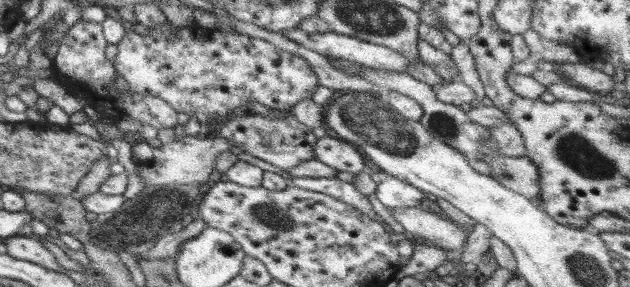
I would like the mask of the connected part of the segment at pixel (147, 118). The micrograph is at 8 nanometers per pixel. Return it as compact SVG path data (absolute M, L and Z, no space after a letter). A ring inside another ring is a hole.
M78 20L66 31L66 35L50 53L53 61L52 69L54 69L53 79L77 100L84 99L84 104L88 103L101 114L110 115L114 123L132 117L144 125L154 127L156 131L166 127L175 128L178 125L178 113L166 101L161 100L160 97L142 95L131 90L123 93L118 89L115 67L104 55L107 44L100 23Z

